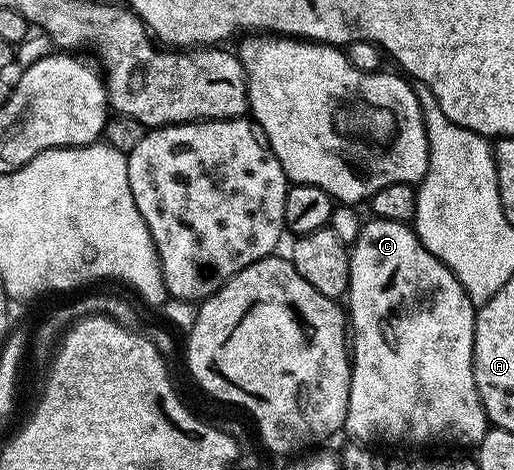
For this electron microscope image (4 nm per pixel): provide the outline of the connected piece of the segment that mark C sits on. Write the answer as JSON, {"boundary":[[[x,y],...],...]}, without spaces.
{"boundary":[[[381,217],[365,220],[360,227],[358,239],[350,247],[348,254],[350,263],[350,279],[348,280],[348,301],[346,313],[350,318],[352,363],[352,382],[350,383],[350,403],[348,414],[344,420],[344,429],[349,438],[360,443],[375,443],[380,445],[472,445],[479,446],[481,439],[490,428],[488,416],[484,414],[484,404],[474,383],[472,370],[472,348],[474,347],[474,327],[476,326],[476,309],[474,302],[469,299],[468,292],[458,283],[456,276],[444,266],[438,258],[430,255],[426,247],[418,239],[415,228],[402,221],[391,221]]]}

